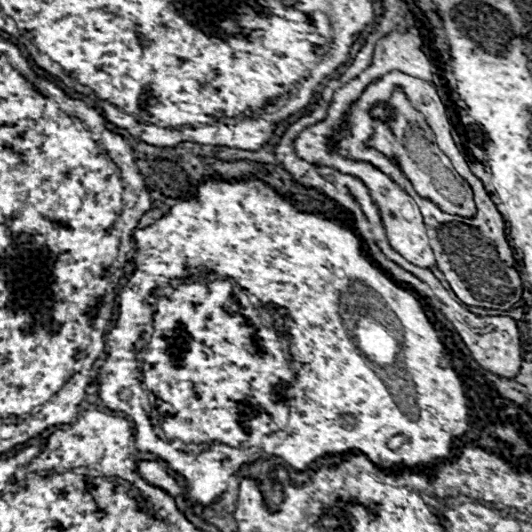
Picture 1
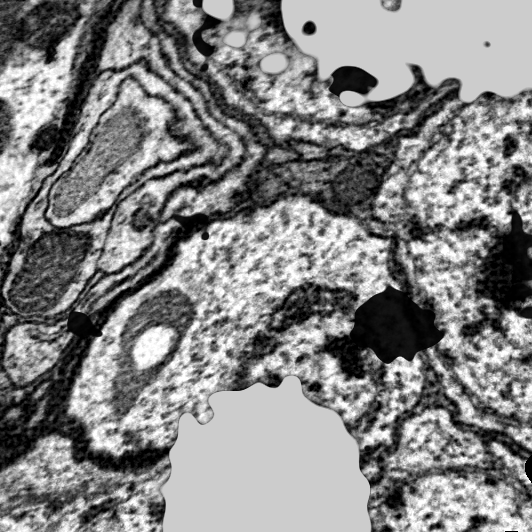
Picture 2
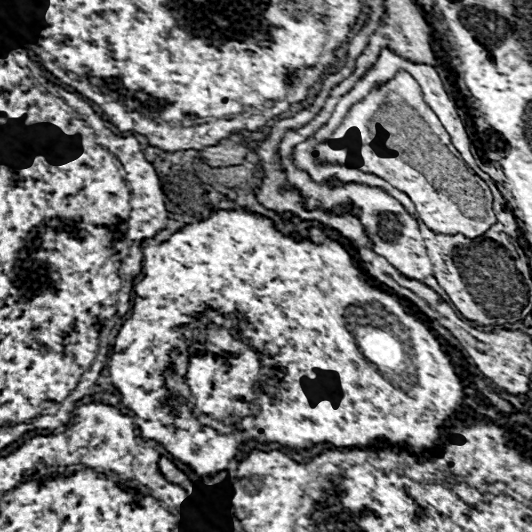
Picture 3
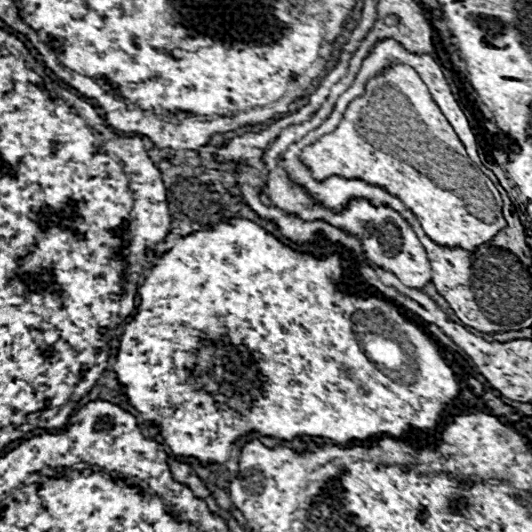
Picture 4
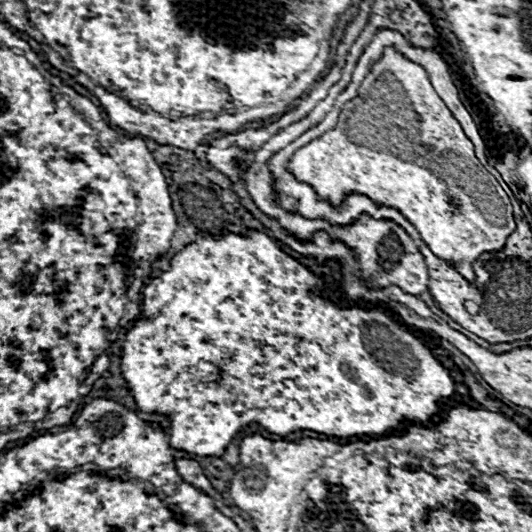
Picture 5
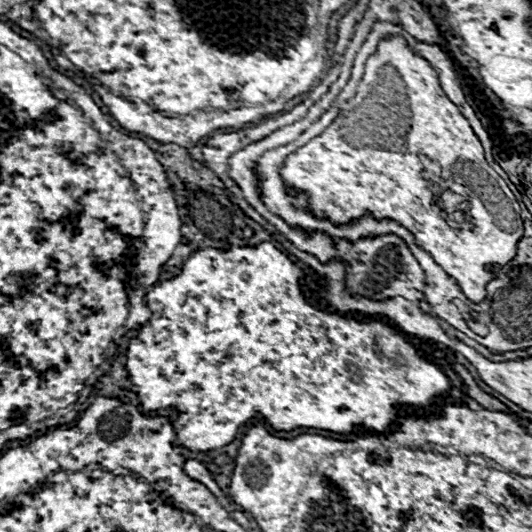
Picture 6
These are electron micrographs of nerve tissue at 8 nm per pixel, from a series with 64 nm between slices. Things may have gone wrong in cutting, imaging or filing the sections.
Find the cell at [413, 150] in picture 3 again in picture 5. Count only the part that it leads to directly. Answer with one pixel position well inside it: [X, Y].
[397, 121]

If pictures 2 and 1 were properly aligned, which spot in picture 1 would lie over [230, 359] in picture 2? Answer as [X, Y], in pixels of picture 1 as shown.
[301, 359]

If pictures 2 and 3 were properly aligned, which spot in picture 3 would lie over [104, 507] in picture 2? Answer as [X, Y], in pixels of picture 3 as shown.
[427, 507]

